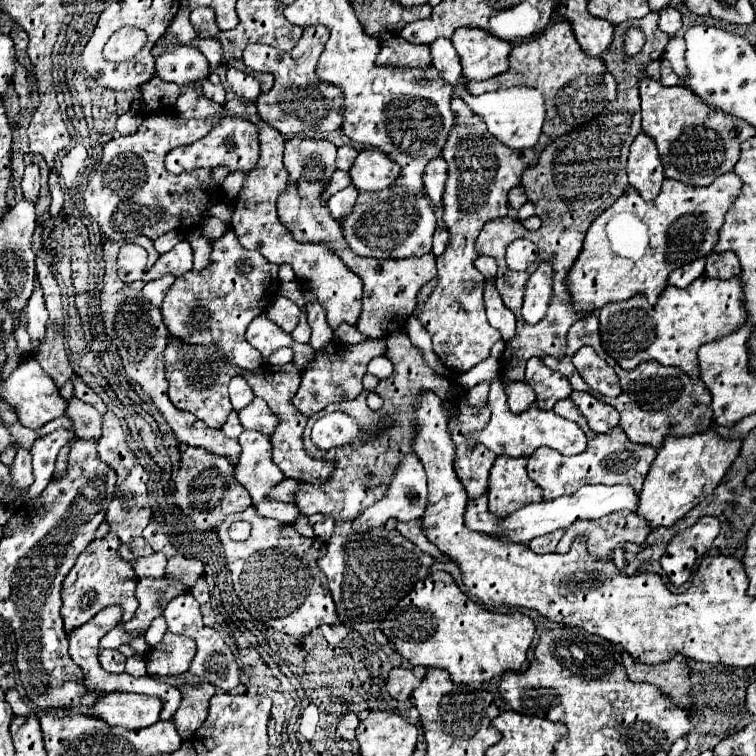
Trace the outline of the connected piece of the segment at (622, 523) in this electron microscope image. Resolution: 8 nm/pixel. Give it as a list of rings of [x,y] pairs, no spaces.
[[[618,511],[596,521],[579,520],[578,523],[570,525],[560,539],[556,553],[566,553],[574,543],[574,539],[582,537],[588,547],[588,553],[592,557],[602,559],[602,557],[610,557],[618,543],[622,541],[642,543],[648,537],[648,533],[650,529],[642,525],[642,519],[636,513]]]

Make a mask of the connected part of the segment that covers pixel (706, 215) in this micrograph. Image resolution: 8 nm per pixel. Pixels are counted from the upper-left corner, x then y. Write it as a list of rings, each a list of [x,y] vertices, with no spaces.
[[[732,171],[718,177],[708,187],[694,187],[694,185],[684,185],[676,179],[664,179],[662,191],[654,201],[644,201],[642,195],[634,187],[628,187],[610,209],[606,209],[602,215],[598,215],[592,221],[584,239],[582,253],[568,273],[566,285],[572,293],[574,307],[578,311],[592,313],[610,301],[624,301],[628,297],[634,297],[636,293],[642,293],[648,297],[650,303],[656,303],[658,295],[666,287],[668,275],[674,269],[694,259],[708,257],[712,253],[718,241],[718,231],[724,223],[724,215],[734,203],[736,195],[740,193],[740,187],[742,185]]]

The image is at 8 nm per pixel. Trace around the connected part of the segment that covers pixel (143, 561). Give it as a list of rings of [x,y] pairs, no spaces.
[[[122,545],[120,553],[122,553],[122,557],[126,557],[134,565],[134,571],[140,579],[142,577],[156,577],[156,579],[164,577],[166,557],[162,553],[152,553],[148,557],[134,557],[126,545]]]

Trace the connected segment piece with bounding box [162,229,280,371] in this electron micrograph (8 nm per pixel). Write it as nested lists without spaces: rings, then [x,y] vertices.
[[[228,229],[222,239],[212,243],[210,265],[202,273],[182,275],[168,289],[162,301],[164,325],[172,337],[190,345],[216,347],[230,365],[254,371],[262,365],[262,357],[246,341],[246,327],[266,311],[278,291],[278,265],[266,261],[258,251],[242,247],[236,233]]]

